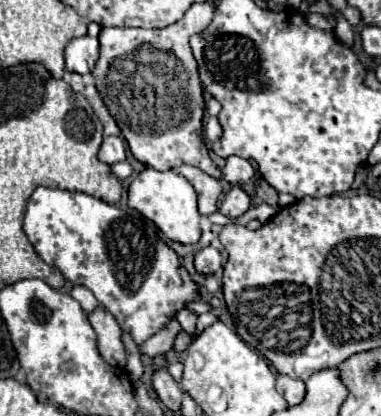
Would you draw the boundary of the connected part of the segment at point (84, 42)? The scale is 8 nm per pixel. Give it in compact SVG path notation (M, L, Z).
M80 36L66 46L66 68L68 72L90 74L98 60L98 38Z

